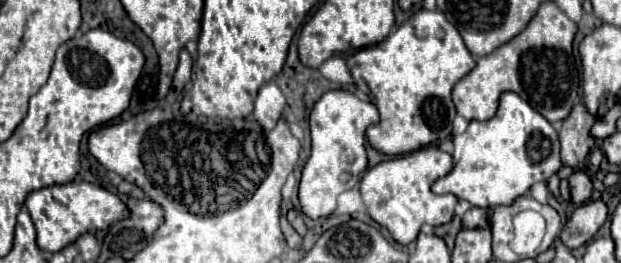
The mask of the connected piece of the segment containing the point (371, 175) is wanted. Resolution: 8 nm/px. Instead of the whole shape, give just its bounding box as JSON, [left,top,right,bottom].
[360,147,458,245]

